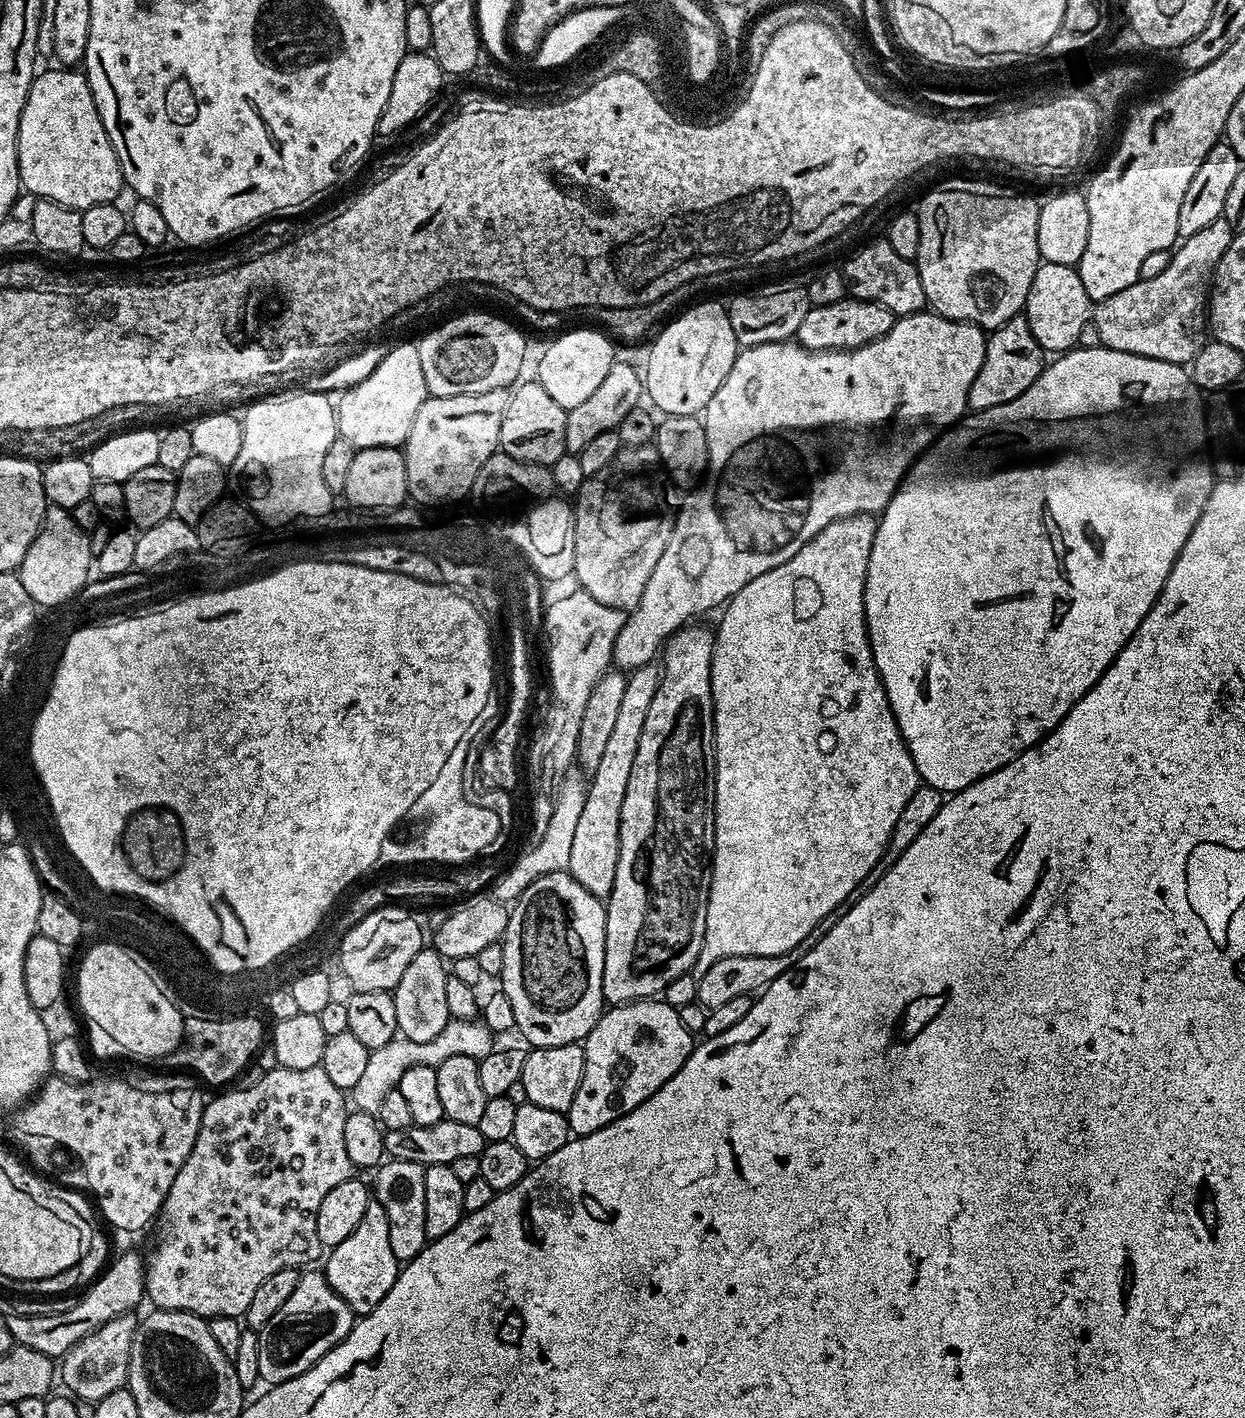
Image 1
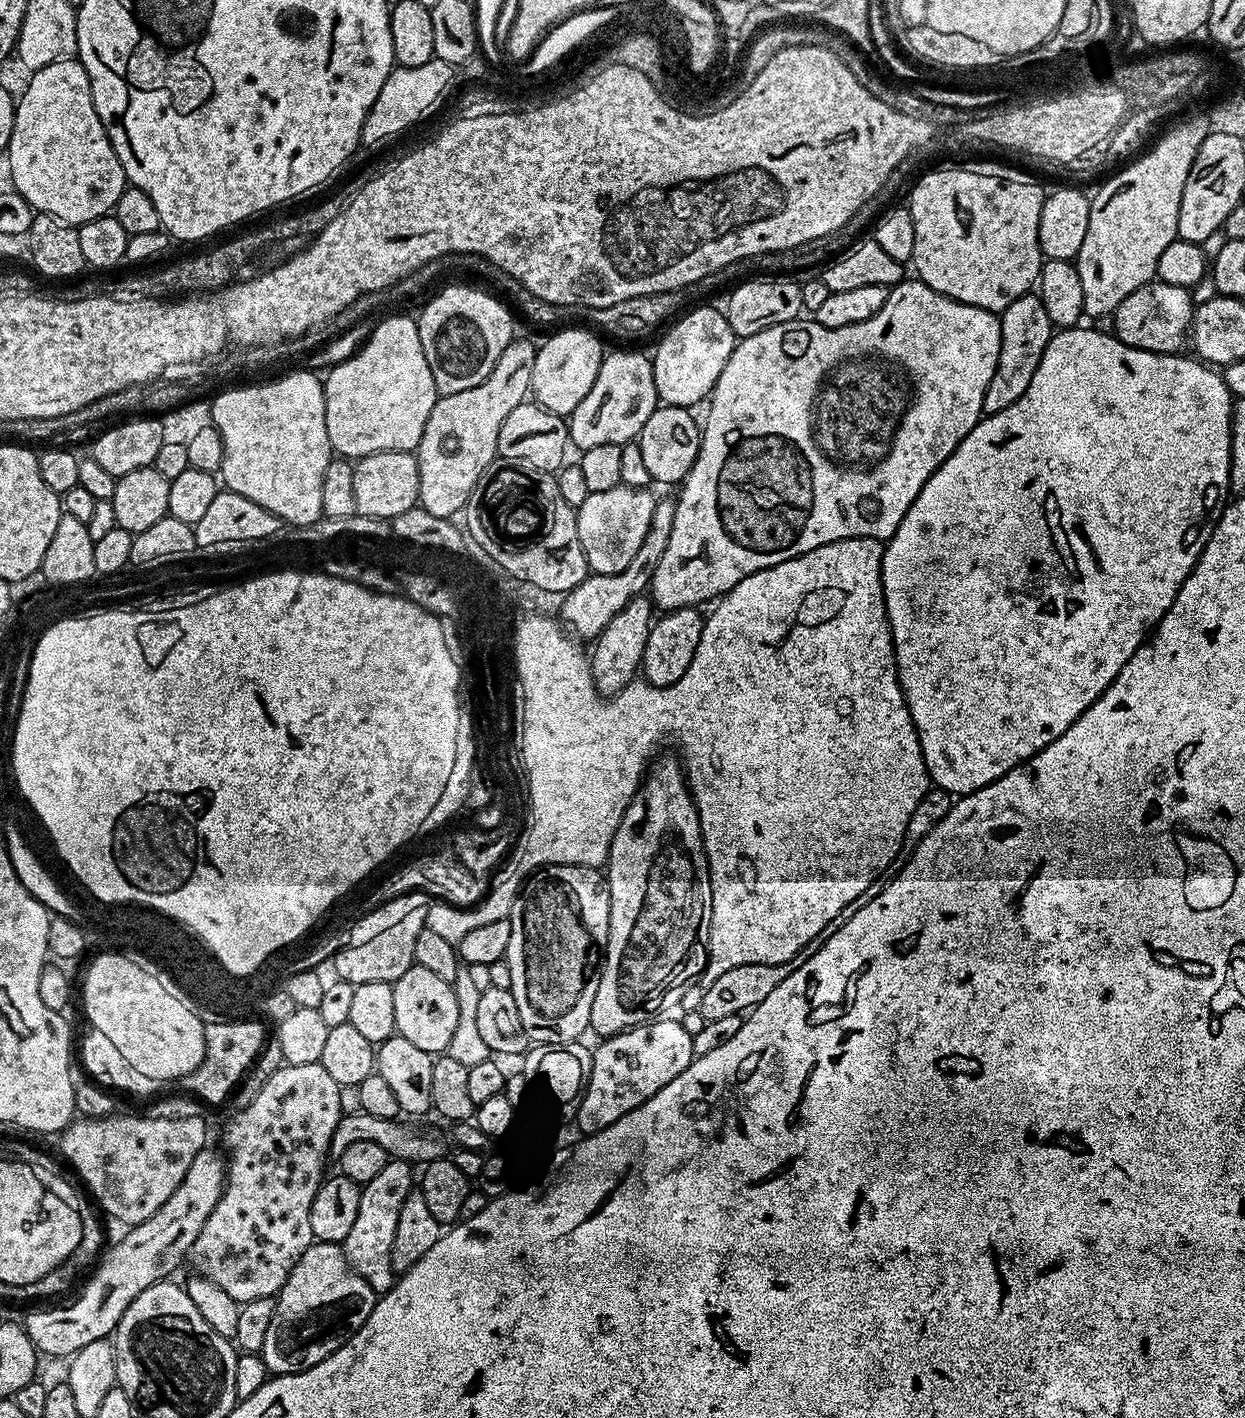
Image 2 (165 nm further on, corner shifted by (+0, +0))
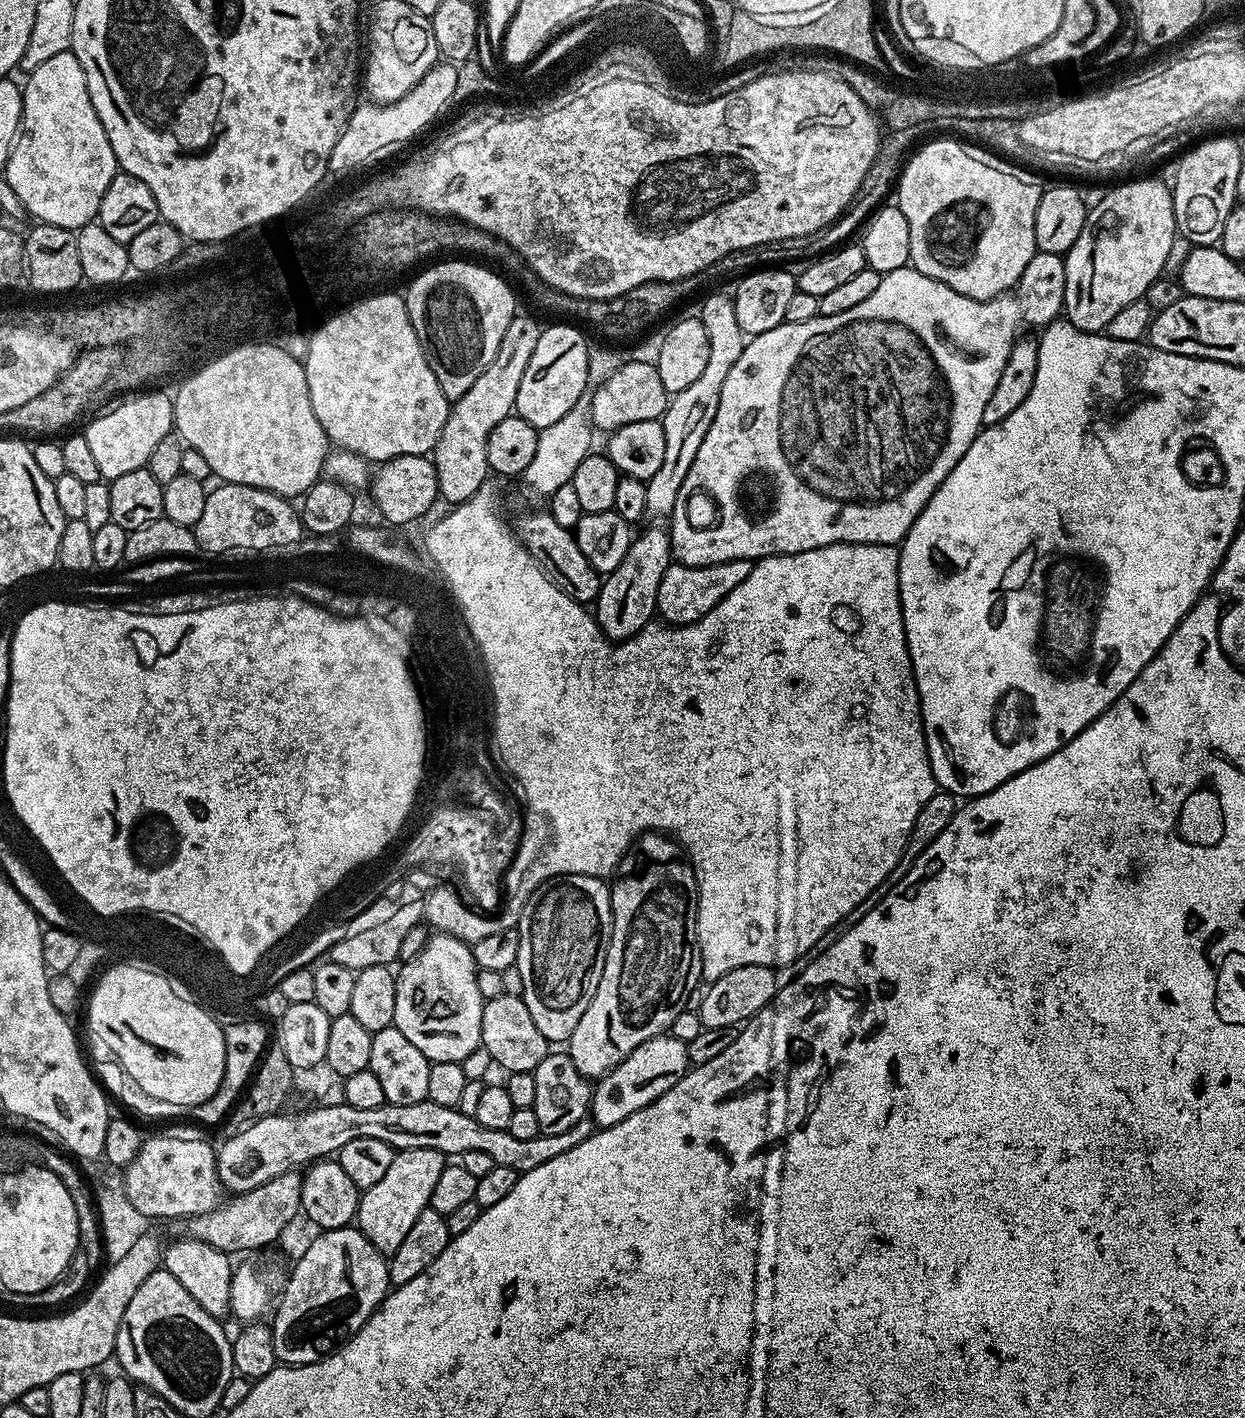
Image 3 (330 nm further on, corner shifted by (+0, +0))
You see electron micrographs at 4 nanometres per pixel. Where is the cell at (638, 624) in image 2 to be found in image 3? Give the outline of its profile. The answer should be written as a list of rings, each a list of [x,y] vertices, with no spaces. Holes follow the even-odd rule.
[[[652,526],[632,541],[626,558],[618,562],[613,572],[603,577],[600,592],[594,601],[594,615],[600,629],[613,642],[628,640],[653,623],[657,615],[656,599],[658,585],[662,583],[662,574],[666,574],[672,555],[672,537],[664,526]],[[664,527],[664,528],[660,528]]]

